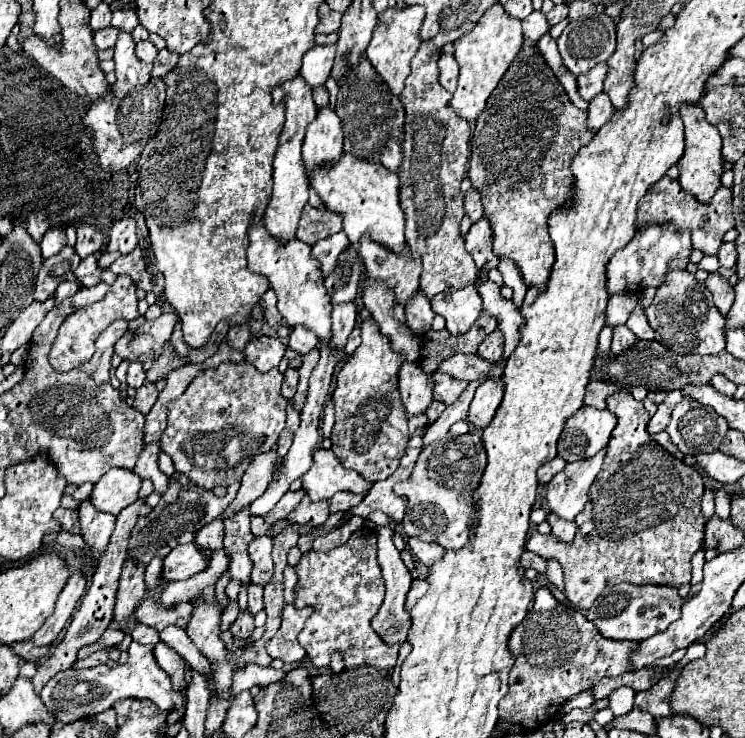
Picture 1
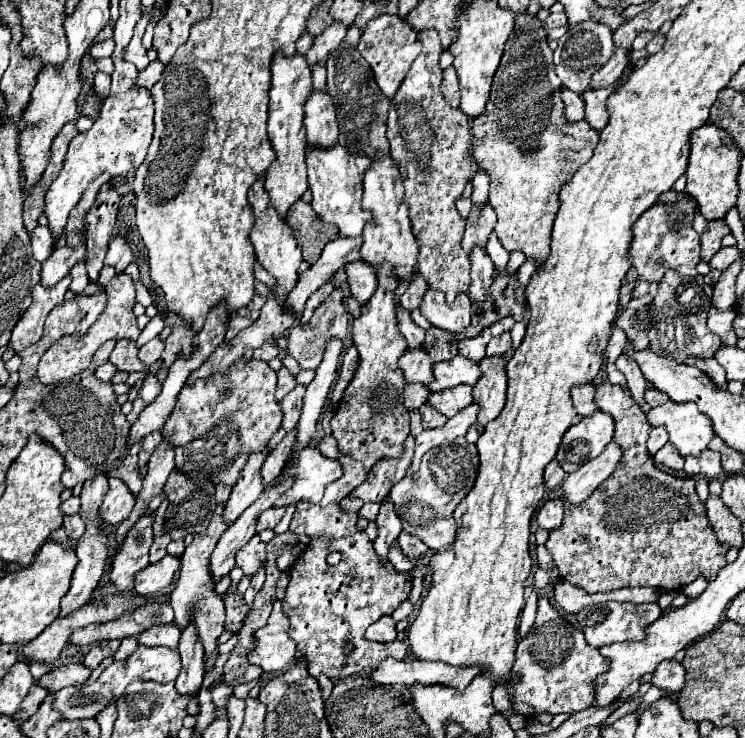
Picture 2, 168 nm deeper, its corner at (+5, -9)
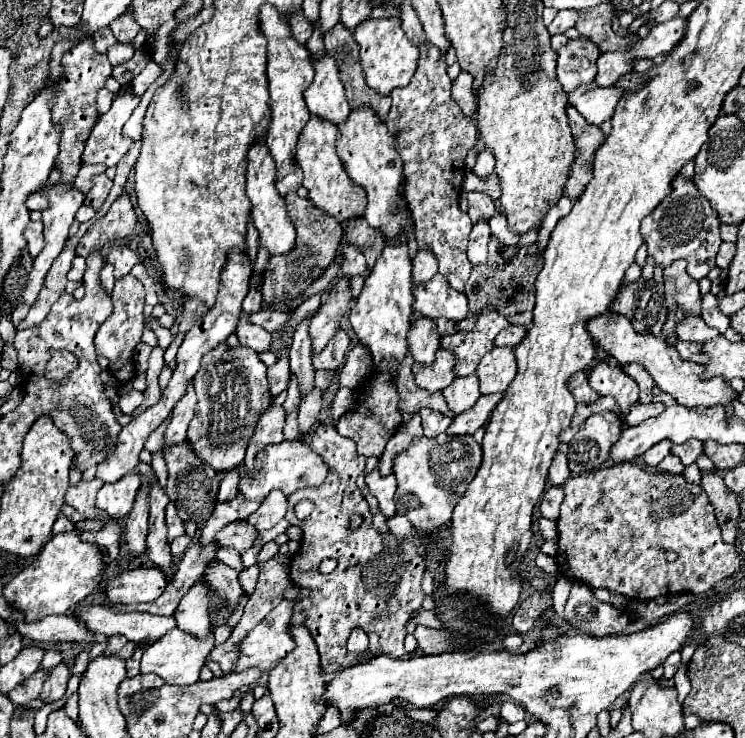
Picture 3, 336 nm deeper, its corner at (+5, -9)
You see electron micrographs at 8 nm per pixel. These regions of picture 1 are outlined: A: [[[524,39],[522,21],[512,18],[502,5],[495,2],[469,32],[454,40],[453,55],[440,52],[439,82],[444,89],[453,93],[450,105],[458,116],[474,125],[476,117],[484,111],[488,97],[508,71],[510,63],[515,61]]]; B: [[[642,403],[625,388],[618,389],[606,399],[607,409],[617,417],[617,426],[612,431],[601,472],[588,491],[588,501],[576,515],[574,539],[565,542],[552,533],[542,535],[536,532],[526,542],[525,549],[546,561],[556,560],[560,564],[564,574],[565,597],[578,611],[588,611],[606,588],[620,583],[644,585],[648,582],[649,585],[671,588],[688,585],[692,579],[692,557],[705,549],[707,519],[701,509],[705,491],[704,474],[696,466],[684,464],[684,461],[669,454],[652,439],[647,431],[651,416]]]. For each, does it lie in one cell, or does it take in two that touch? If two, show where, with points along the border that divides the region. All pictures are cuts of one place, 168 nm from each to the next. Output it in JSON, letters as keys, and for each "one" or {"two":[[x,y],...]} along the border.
{"A":{"two":[[453,54],[458,65],[458,74],[456,87],[452,92]]},"B":"one"}

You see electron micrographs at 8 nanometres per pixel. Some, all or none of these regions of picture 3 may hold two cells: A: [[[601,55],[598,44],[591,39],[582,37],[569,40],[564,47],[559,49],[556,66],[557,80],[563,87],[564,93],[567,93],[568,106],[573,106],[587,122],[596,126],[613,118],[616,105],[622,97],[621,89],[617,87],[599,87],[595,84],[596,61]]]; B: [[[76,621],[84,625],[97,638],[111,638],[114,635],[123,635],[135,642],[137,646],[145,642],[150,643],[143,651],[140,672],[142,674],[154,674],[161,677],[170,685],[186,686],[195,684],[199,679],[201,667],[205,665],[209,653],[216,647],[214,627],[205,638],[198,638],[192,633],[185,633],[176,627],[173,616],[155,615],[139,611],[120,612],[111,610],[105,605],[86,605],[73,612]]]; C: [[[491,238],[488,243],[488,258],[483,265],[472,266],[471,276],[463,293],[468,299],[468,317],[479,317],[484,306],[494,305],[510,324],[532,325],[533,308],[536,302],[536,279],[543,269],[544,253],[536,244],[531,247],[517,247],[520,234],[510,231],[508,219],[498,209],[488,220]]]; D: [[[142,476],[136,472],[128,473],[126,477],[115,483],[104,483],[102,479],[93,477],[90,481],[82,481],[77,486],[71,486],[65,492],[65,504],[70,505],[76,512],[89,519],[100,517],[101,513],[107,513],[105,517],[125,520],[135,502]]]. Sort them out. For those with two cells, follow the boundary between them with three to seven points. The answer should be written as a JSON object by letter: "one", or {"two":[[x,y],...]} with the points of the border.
{"A":{"two":[[593,82],[581,84],[567,94]]},"B":{"two":[[175,627],[162,636],[150,644]]},"C":{"two":[[491,236],[506,244],[516,246]]},"D":{"two":[[104,483],[97,491],[95,497],[95,505],[101,512]]}}

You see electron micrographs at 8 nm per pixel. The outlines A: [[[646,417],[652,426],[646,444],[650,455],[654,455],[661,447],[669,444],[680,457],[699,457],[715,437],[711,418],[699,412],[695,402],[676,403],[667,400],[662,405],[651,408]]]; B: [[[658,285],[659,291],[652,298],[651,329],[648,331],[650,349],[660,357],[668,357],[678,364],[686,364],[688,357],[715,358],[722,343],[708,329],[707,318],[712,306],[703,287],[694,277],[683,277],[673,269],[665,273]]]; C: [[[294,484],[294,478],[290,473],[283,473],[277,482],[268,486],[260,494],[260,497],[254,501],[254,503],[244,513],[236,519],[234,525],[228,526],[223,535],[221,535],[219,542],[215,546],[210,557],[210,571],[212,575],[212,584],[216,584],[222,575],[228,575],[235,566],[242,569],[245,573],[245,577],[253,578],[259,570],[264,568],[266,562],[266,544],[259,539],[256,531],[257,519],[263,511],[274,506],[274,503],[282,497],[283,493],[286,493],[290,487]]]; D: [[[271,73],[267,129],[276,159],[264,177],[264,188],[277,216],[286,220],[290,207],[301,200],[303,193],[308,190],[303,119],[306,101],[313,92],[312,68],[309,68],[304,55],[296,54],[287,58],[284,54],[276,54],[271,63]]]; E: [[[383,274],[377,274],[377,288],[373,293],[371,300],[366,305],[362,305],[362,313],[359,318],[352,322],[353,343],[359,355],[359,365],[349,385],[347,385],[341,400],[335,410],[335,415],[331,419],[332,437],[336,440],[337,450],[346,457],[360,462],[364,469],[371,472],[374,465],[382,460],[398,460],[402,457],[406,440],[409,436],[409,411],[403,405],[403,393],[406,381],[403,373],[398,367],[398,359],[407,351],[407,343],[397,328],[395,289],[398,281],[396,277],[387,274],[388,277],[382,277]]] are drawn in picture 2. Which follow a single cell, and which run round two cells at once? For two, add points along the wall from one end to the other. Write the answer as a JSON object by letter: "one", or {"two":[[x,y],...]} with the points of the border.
{"A":{"two":[[652,426],[661,425],[663,427],[667,433],[668,443]]},"B":"one","C":{"two":[[256,534],[235,554],[236,565]]},"D":"one","E":"one"}

